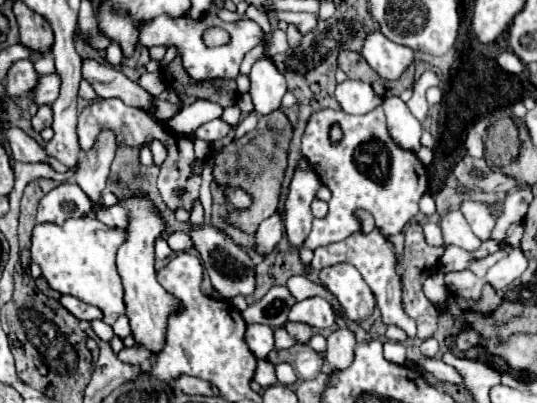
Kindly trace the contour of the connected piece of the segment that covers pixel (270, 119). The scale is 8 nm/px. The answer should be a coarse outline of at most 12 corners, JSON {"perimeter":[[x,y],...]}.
{"perimeter":[[284,110],[216,158],[214,178],[240,184],[252,208],[228,220],[252,234],[276,212],[292,128]]}

